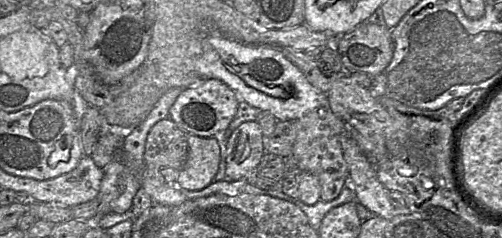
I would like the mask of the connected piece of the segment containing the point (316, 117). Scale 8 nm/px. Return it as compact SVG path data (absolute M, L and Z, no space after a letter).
M327 106L310 111L295 120L295 141L292 156L296 159L300 172L315 175L320 182L320 200L329 202L334 200L346 185L348 166L343 156L340 136L347 133L347 126Z

